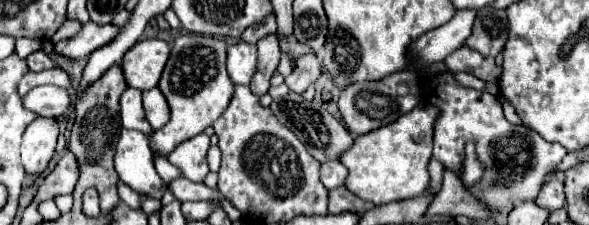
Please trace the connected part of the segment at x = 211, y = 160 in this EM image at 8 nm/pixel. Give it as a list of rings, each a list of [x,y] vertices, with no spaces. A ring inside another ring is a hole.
[[[214,144],[214,146],[210,146],[210,150],[207,152],[207,163],[210,171],[218,172],[221,165],[221,156],[222,152],[220,152],[220,148]]]

